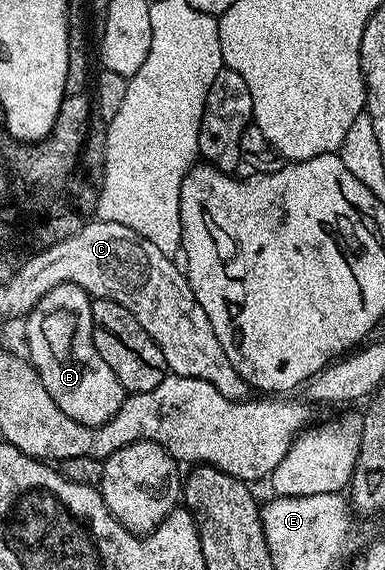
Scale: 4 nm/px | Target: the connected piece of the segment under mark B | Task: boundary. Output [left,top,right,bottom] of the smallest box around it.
[22,283,126,427]

